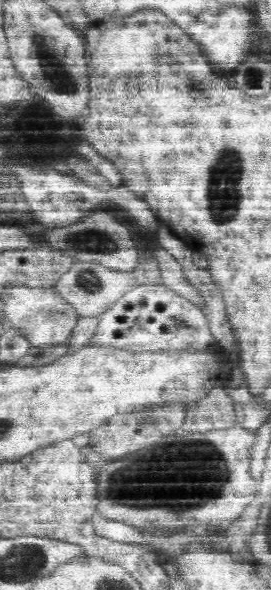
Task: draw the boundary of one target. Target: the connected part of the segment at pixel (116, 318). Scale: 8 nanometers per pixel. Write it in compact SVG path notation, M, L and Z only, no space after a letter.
M163 283L134 286L107 308L100 317L98 330L92 342L104 346L164 350L188 346L206 348L217 342L217 336L210 332L201 307Z

